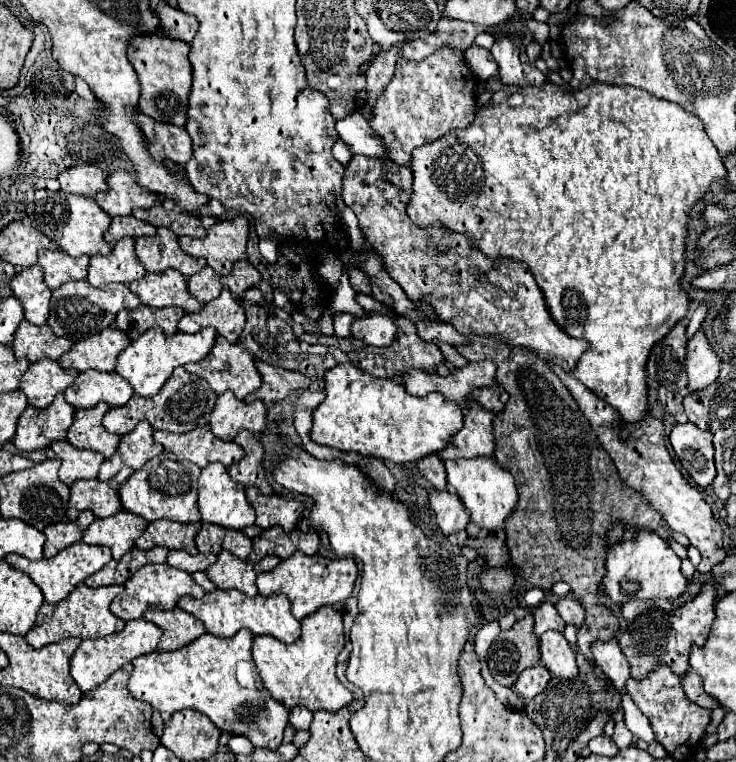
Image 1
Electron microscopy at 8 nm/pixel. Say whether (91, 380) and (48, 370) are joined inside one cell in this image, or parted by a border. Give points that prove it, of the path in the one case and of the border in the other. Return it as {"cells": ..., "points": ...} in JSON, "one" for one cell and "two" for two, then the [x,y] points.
{"cells":"two","points":[[64,392],[65,389],[69,387],[69,385],[73,384],[73,381],[75,381],[75,379],[77,378],[78,372]]}

